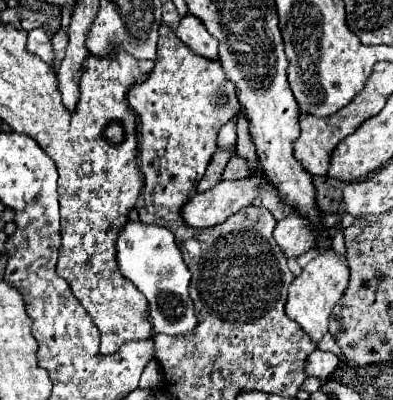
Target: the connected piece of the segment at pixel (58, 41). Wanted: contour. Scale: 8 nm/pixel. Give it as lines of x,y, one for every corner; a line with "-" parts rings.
57,31
53,35
53,51
55,51
55,67
59,67
59,63
65,57
65,47
67,47
67,33
65,31

